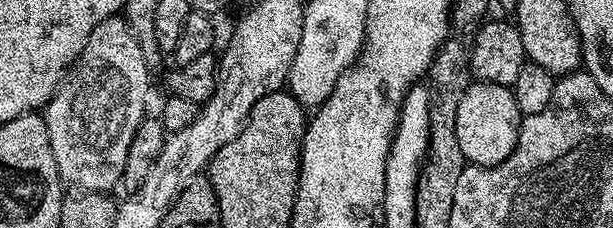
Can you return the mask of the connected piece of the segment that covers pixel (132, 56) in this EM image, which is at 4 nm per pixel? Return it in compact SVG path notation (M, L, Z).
M124 17L103 20L103 24L87 36L87 44L83 44L80 56L69 67L49 105L43 110L51 152L66 187L74 186L77 192L109 192L113 185L121 182L127 151L131 149L131 136L135 136L135 128L139 128L141 119L147 114L145 93L149 90L149 70L151 66L145 60L143 48Z

